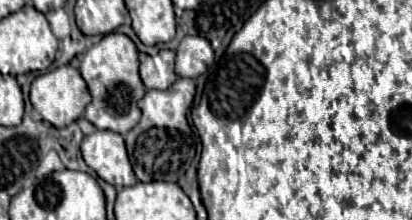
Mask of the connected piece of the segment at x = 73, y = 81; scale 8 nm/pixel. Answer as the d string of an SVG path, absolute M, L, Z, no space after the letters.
M63 65L63 67L57 67L53 71L47 71L39 77L35 77L35 81L31 83L29 99L31 99L33 109L41 115L41 119L45 119L53 127L61 129L61 127L67 127L69 123L77 121L79 117L83 117L83 111L89 105L91 95L89 95L87 83L83 81L81 73L71 65Z

